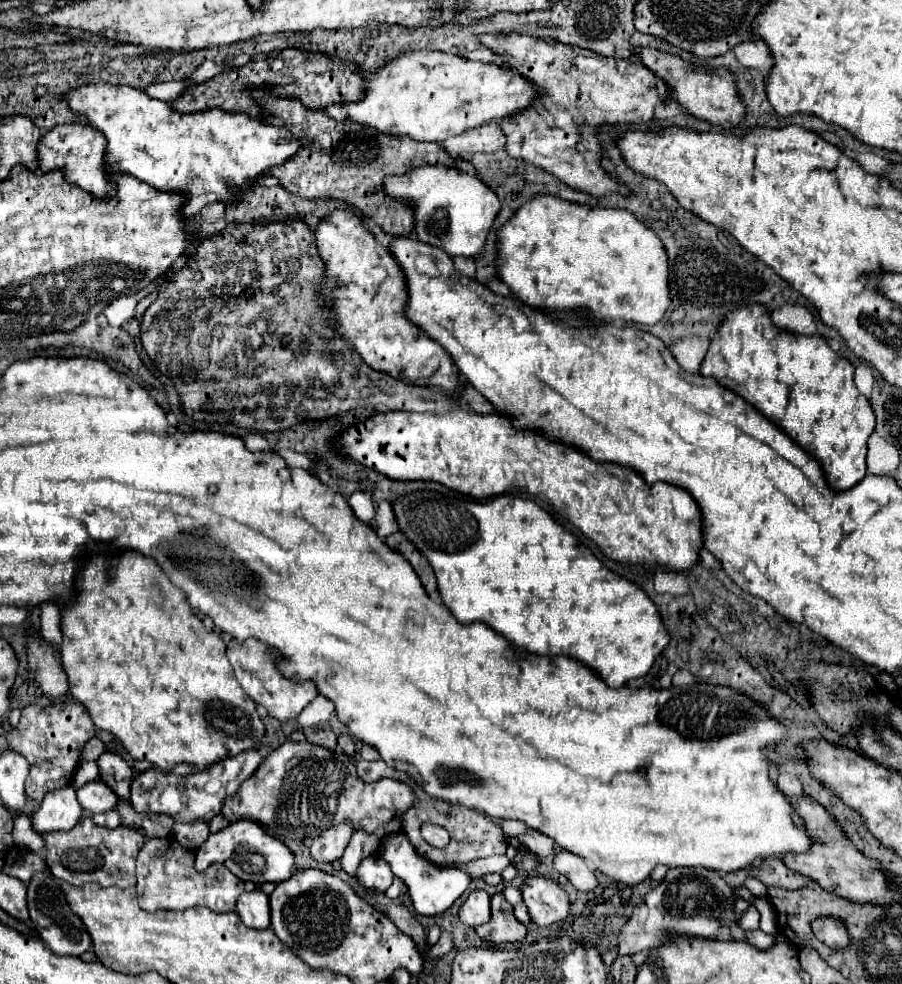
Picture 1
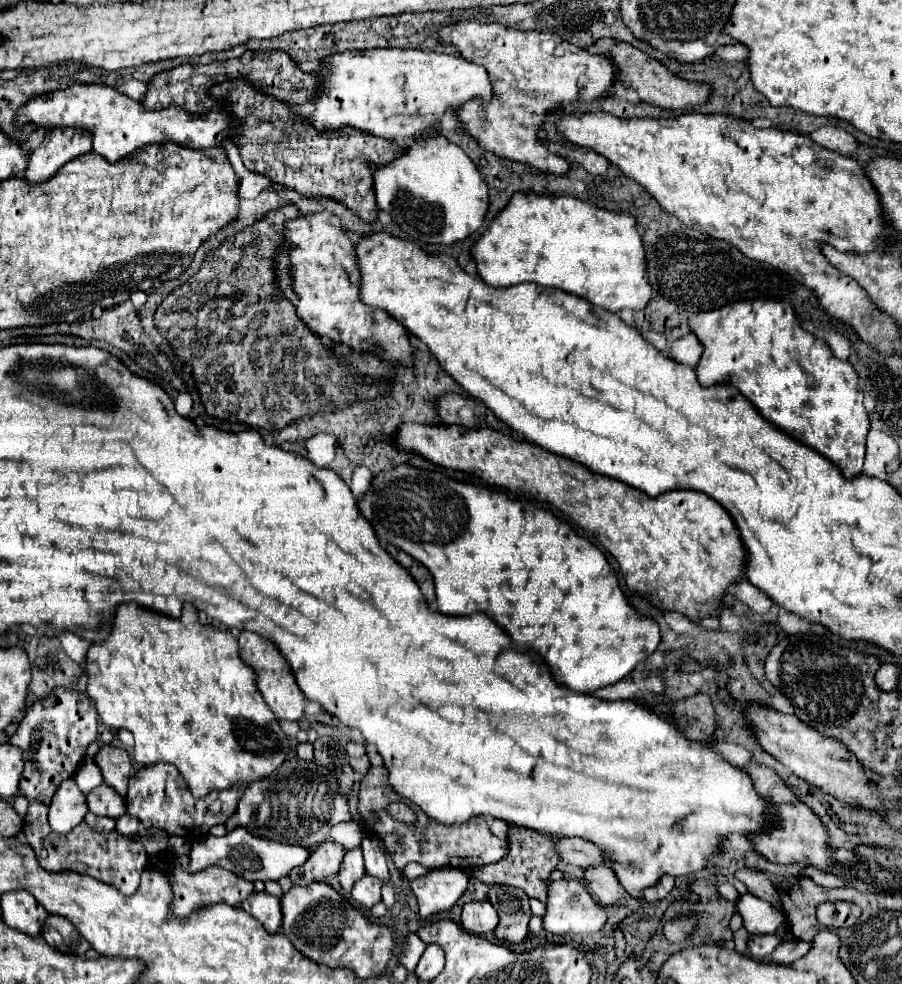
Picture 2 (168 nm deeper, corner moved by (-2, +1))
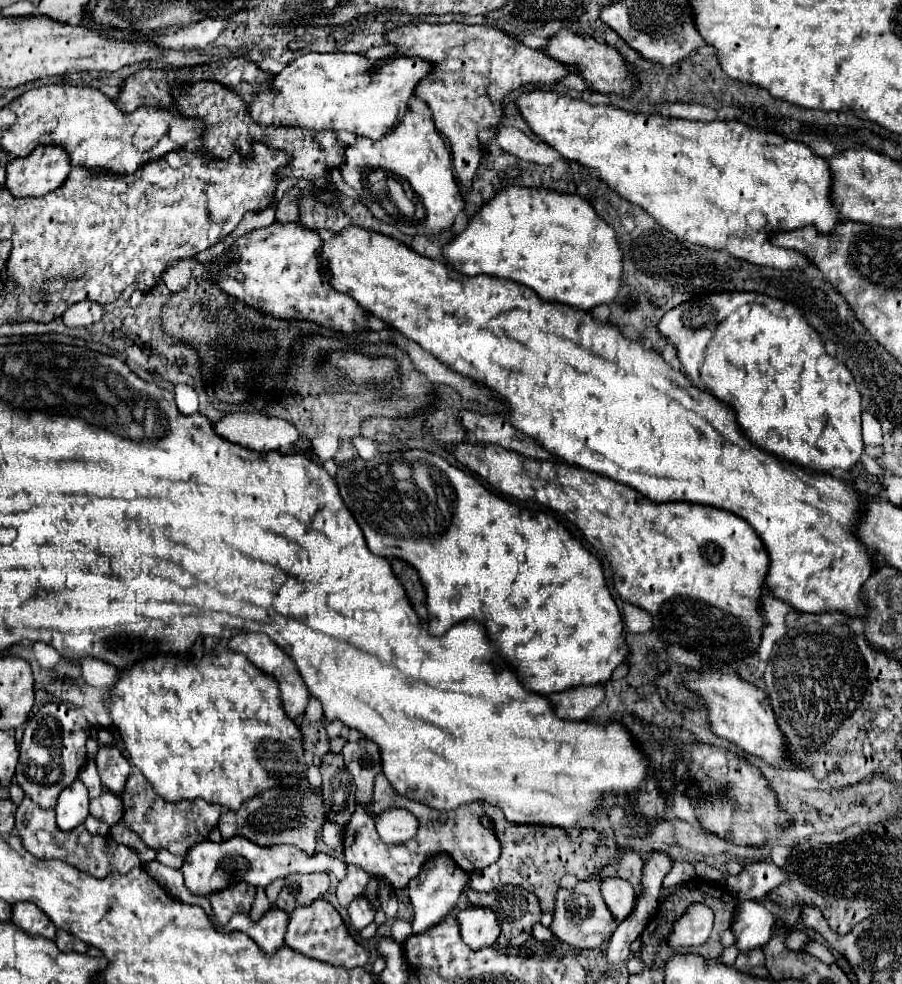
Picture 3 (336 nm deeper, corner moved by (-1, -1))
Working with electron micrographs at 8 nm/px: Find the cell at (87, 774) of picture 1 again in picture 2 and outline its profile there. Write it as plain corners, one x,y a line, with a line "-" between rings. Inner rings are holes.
86,758
86,760
82,762
82,768
76,772
74,780
76,780
78,788
80,788
84,794
88,794
90,790
94,790
96,786
102,784
102,774
100,774
100,768
94,764
94,760
92,760
92,758

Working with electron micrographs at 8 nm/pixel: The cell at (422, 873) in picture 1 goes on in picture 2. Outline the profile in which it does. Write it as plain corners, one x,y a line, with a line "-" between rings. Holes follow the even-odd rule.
438,868
426,876
414,878
410,888
418,900
420,916
428,918
450,910
468,888
468,876
458,868

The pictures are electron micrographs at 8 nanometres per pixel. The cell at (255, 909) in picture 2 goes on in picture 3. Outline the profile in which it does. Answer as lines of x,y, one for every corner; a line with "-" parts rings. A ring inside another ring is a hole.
267,910
267,914
259,920
259,922
253,922
247,914
235,914
233,918
231,918
231,922
225,926
225,930
241,930
241,932
245,932
247,936
251,936
267,954
273,954
273,952
277,952
283,944
285,944
285,930
287,930
287,924
289,924
289,914
285,916
285,912
283,910

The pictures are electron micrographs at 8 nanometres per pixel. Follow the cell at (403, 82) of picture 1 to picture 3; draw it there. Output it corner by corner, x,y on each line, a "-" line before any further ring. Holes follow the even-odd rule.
309,52
299,56
273,76
267,90
255,94
247,104
249,116
261,124
331,132
345,130
377,140
403,120
409,110
407,102
413,98
413,88
431,72
431,64
421,58
389,58
383,68
371,72
375,64
377,60
345,52

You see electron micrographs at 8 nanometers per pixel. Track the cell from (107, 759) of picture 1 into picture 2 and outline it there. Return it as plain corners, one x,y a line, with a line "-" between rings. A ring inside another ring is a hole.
112,744
102,746
100,752
94,756
94,762
98,764
98,768
104,776
104,782
108,786
112,786
120,796
126,796
130,768
132,768
132,760
130,760
128,752
118,746
112,746

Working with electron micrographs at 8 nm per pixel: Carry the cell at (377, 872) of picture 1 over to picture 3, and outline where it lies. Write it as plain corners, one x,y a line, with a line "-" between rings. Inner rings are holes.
363,896
355,898
355,900
349,904
347,912
349,912
351,926
353,926
353,930
357,930
357,932
361,932
367,924
371,924
371,922
373,922
373,916
375,916
373,906
371,906

